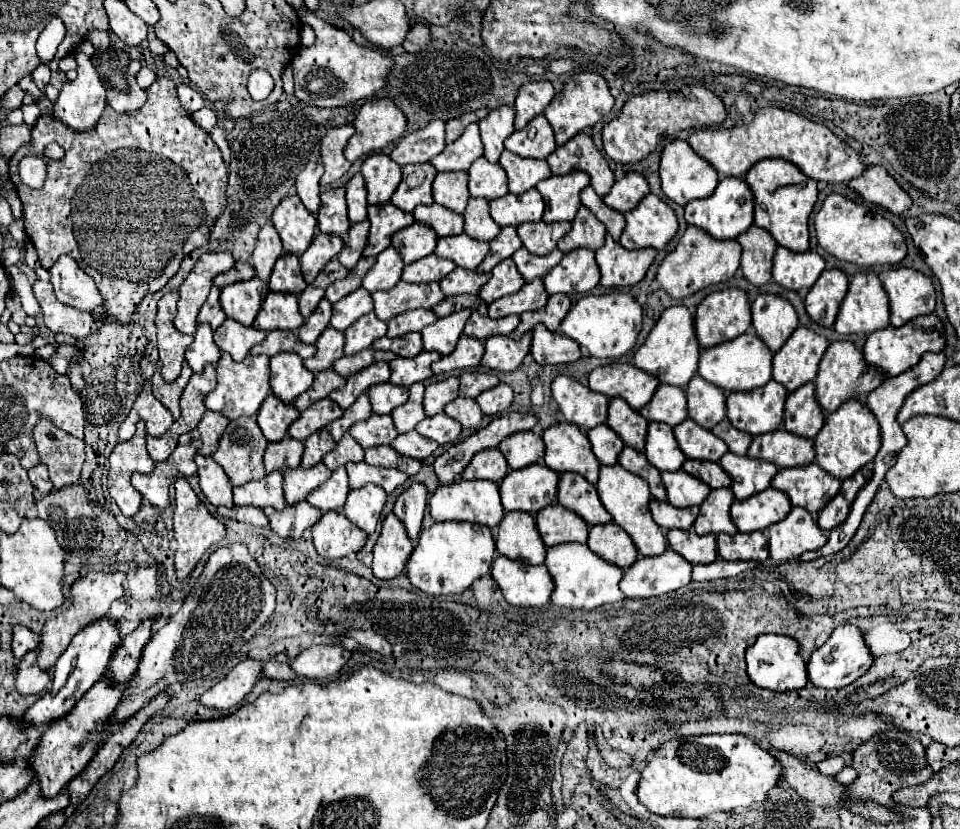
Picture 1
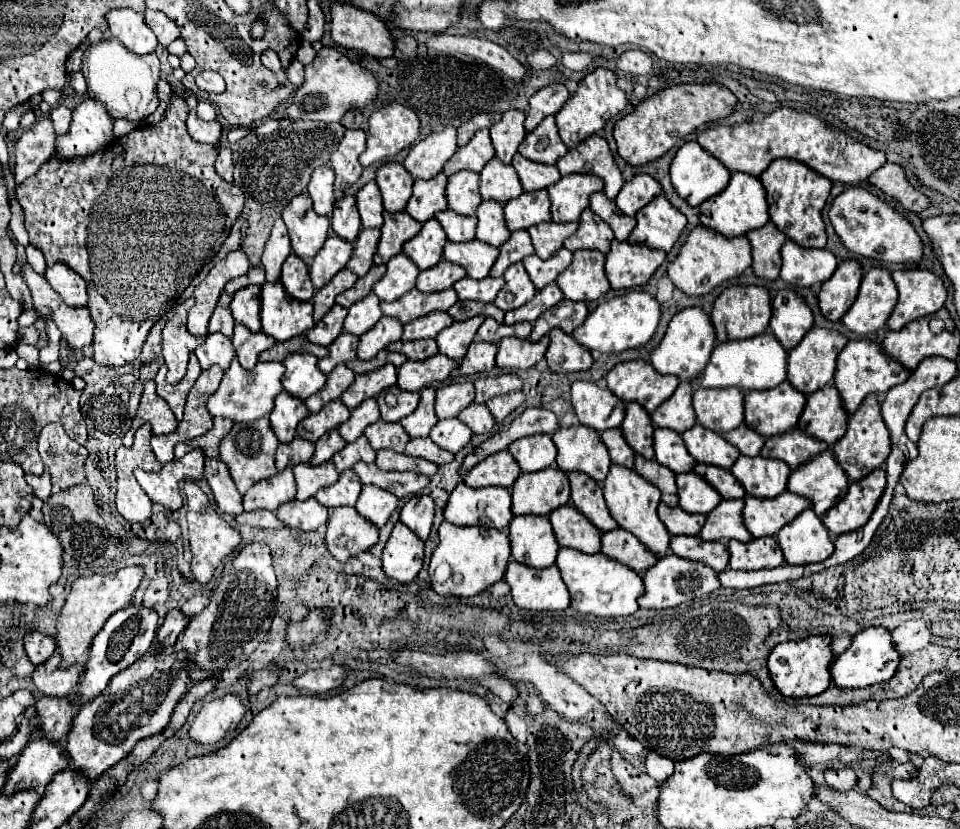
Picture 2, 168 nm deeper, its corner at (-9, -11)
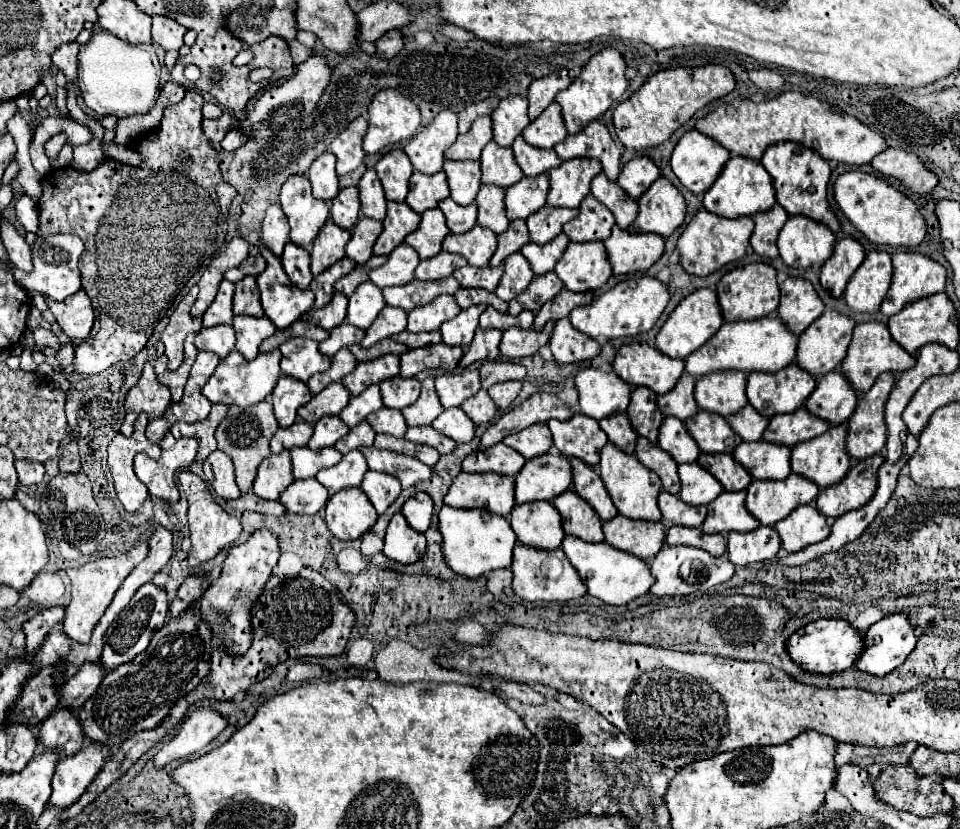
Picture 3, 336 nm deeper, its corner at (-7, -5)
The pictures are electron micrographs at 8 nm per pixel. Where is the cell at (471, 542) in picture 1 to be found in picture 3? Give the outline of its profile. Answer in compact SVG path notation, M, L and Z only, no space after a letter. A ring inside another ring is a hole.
M442 506L438 514L438 522L442 534L442 558L452 572L476 580L486 572L510 568L516 534L506 518L492 514L488 510L458 510L450 506Z

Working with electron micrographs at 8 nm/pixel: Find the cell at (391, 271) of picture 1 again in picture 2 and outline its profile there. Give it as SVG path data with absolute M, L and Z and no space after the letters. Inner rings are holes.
M406 254L394 256L386 266L388 266L388 272L384 274L384 278L380 278L374 284L372 292L380 300L392 302L416 286L416 278L418 278L420 270Z

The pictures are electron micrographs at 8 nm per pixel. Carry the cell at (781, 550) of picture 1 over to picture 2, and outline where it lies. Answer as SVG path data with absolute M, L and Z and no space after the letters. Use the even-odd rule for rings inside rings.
M804 510L786 524L776 536L784 558L788 564L810 564L826 560L834 552L834 542L828 528L814 514L814 510Z

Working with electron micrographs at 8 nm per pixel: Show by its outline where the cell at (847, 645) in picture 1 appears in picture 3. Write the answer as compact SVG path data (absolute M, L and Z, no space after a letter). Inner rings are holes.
M904 614L878 620L864 634L864 650L854 666L872 676L886 676L902 666L916 646L916 636Z

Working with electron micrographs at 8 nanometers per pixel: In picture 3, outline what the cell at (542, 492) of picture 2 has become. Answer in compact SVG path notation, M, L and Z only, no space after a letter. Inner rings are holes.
M548 452L544 456L532 458L516 474L516 502L536 502L554 500L558 494L566 492L572 484L572 468L566 456L558 452Z

